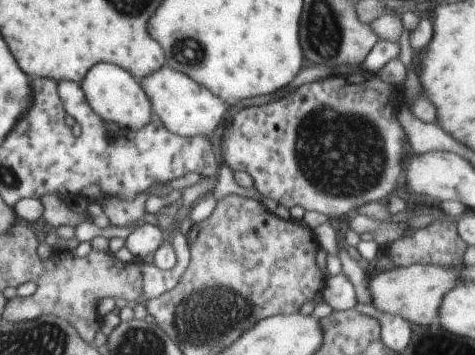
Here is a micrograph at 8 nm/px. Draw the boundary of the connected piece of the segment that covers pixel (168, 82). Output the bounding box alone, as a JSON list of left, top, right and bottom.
[145,65,227,138]

